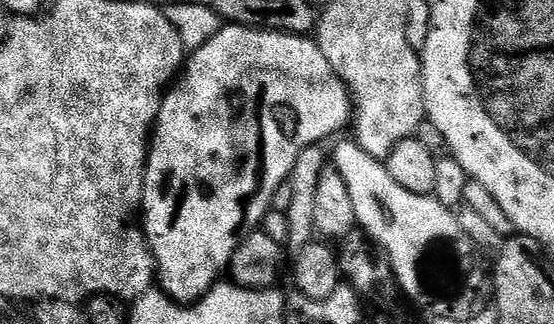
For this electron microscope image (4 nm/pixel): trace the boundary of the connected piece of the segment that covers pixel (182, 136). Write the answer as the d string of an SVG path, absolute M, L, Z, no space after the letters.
M226 25L221 28L204 46L189 56L184 67L186 88L174 85L162 97L158 120L150 141L150 153L146 157L146 176L144 177L144 193L142 194L142 210L146 242L154 255L156 275L160 280L161 290L170 298L183 305L198 302L215 283L223 278L230 266L230 259L243 239L261 224L266 212L271 210L274 194L280 185L287 182L296 165L296 157L309 147L325 144L325 139L333 140L337 131L342 131L352 123L352 96L346 82L343 81L328 65L328 57L319 49L313 38L301 35L285 35L283 31L264 31L253 27Z

